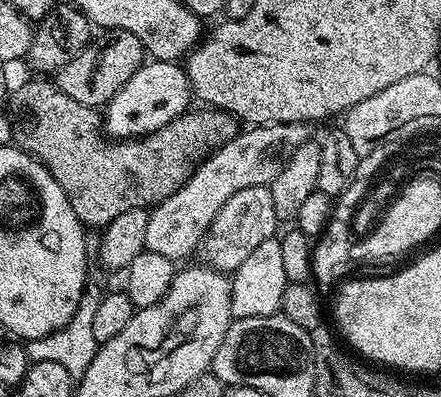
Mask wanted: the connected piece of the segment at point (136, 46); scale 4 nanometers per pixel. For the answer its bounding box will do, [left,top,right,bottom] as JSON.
[55,29,147,108]

